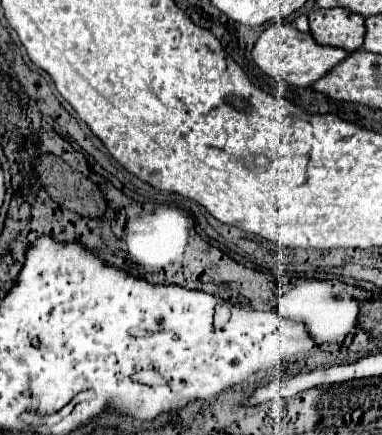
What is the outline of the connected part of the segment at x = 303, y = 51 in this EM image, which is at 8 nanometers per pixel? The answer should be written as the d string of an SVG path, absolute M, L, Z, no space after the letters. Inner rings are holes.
M275 24L275 26L267 28L257 38L257 42L251 50L251 58L261 68L261 72L265 72L267 76L271 76L279 82L287 82L291 86L309 86L313 82L317 82L333 66L337 66L337 62L341 62L347 56L349 56L349 52L345 52L341 48L319 46L317 42L313 42L313 36L309 32L299 32L293 24Z

